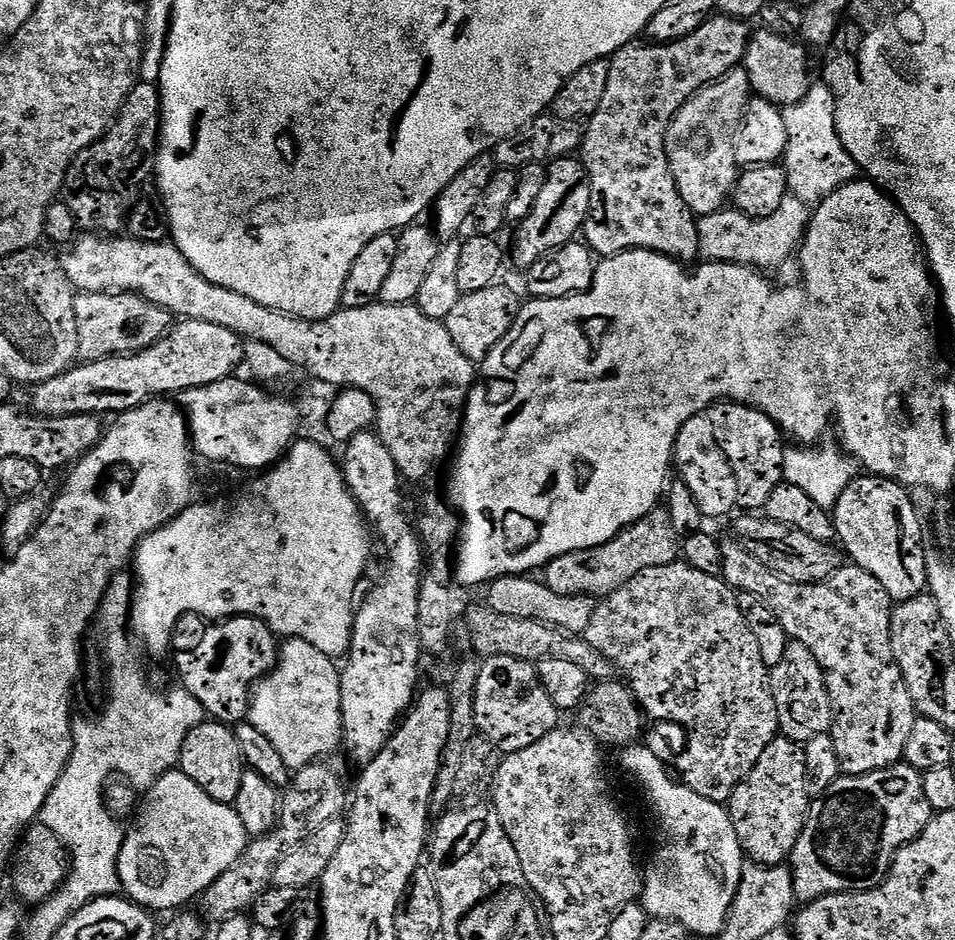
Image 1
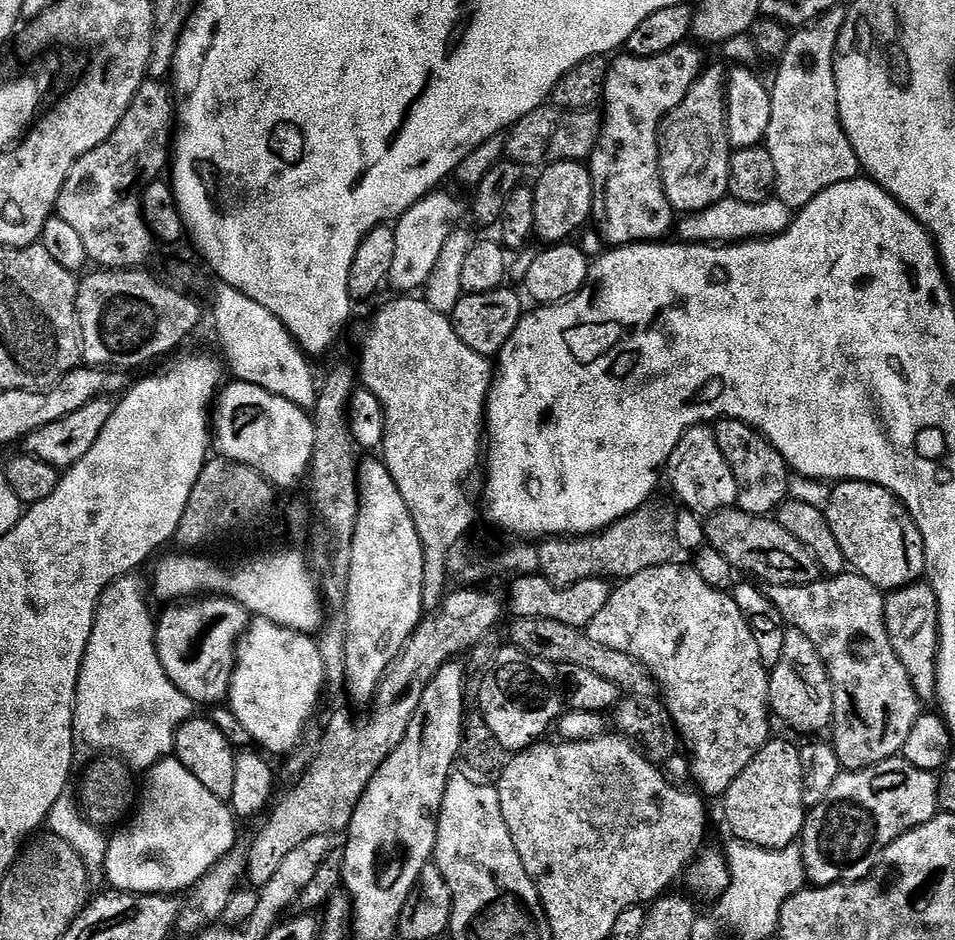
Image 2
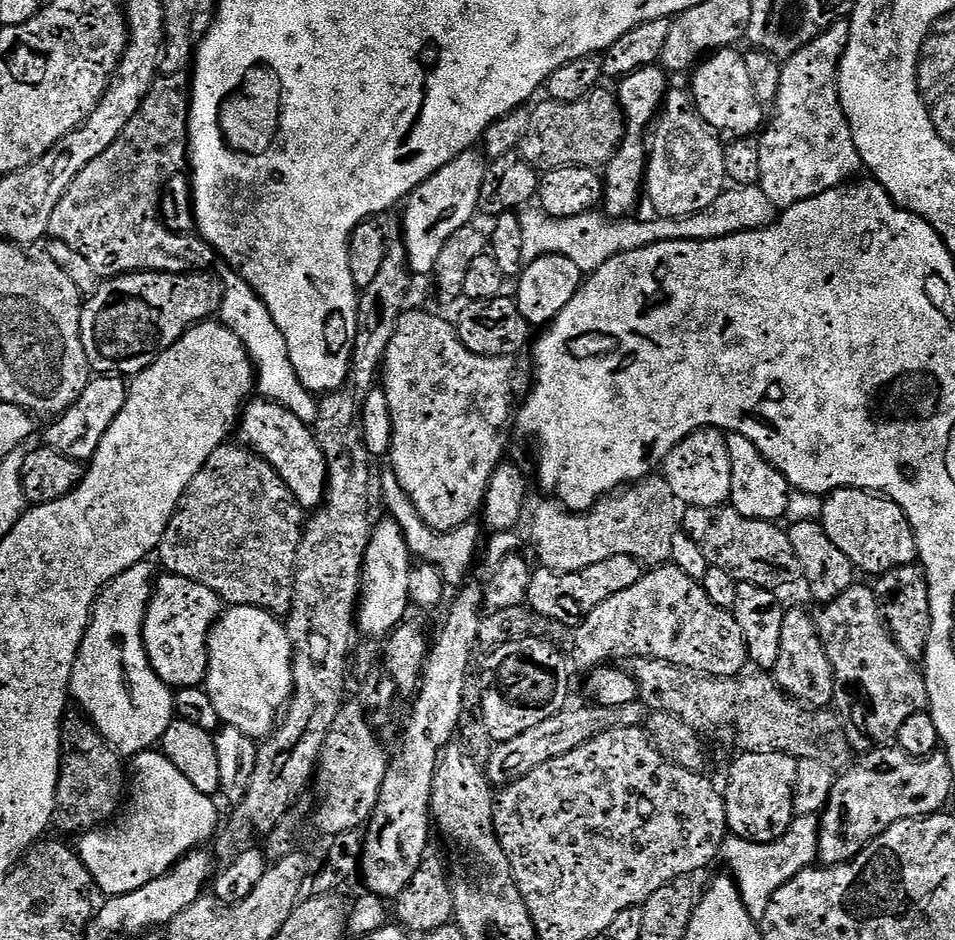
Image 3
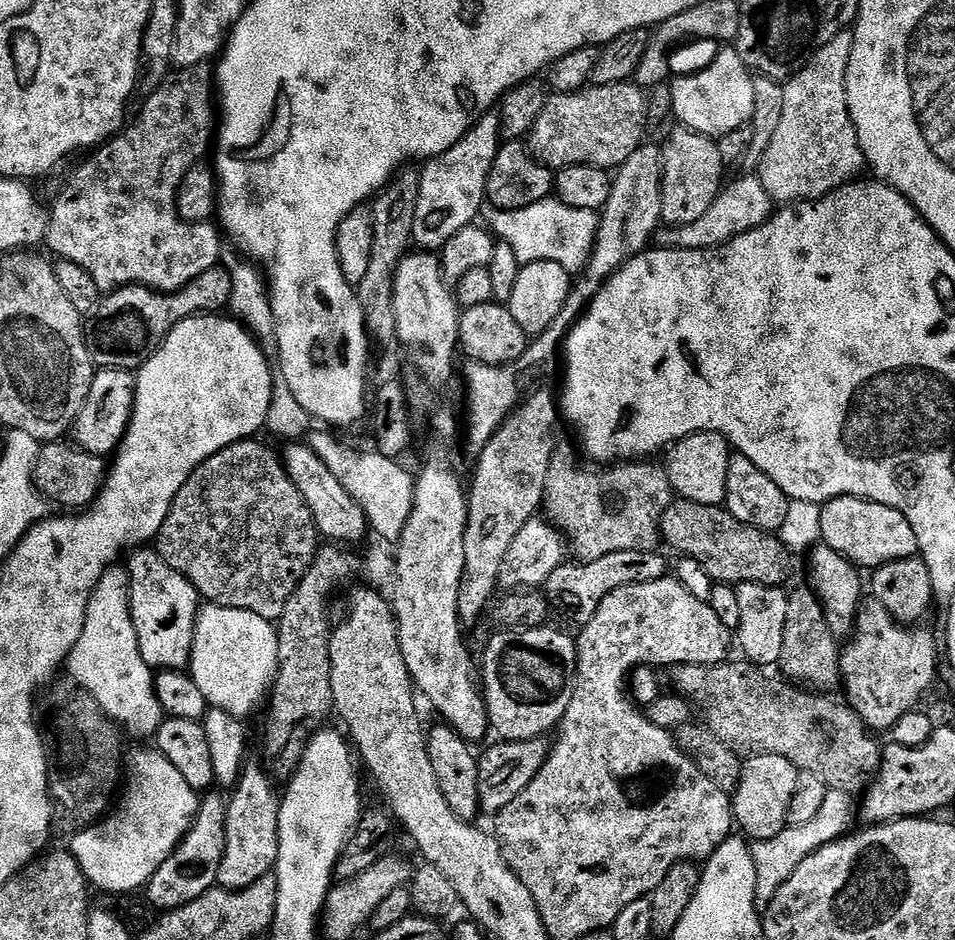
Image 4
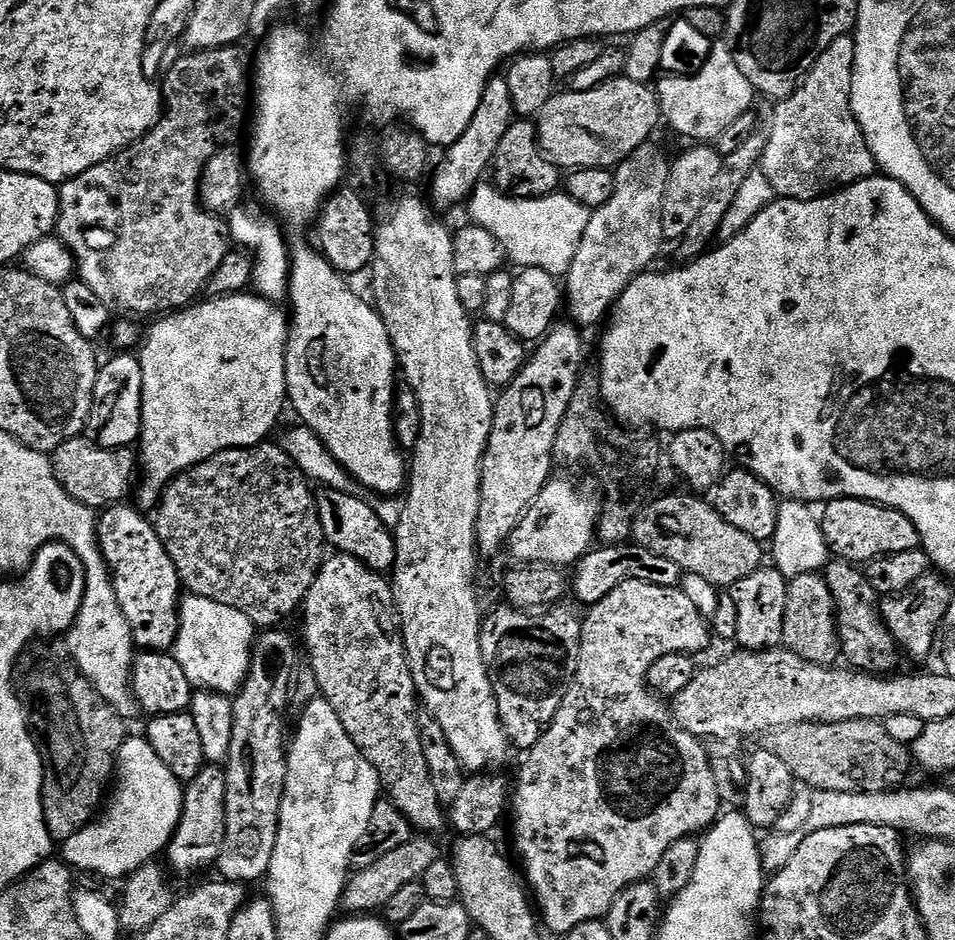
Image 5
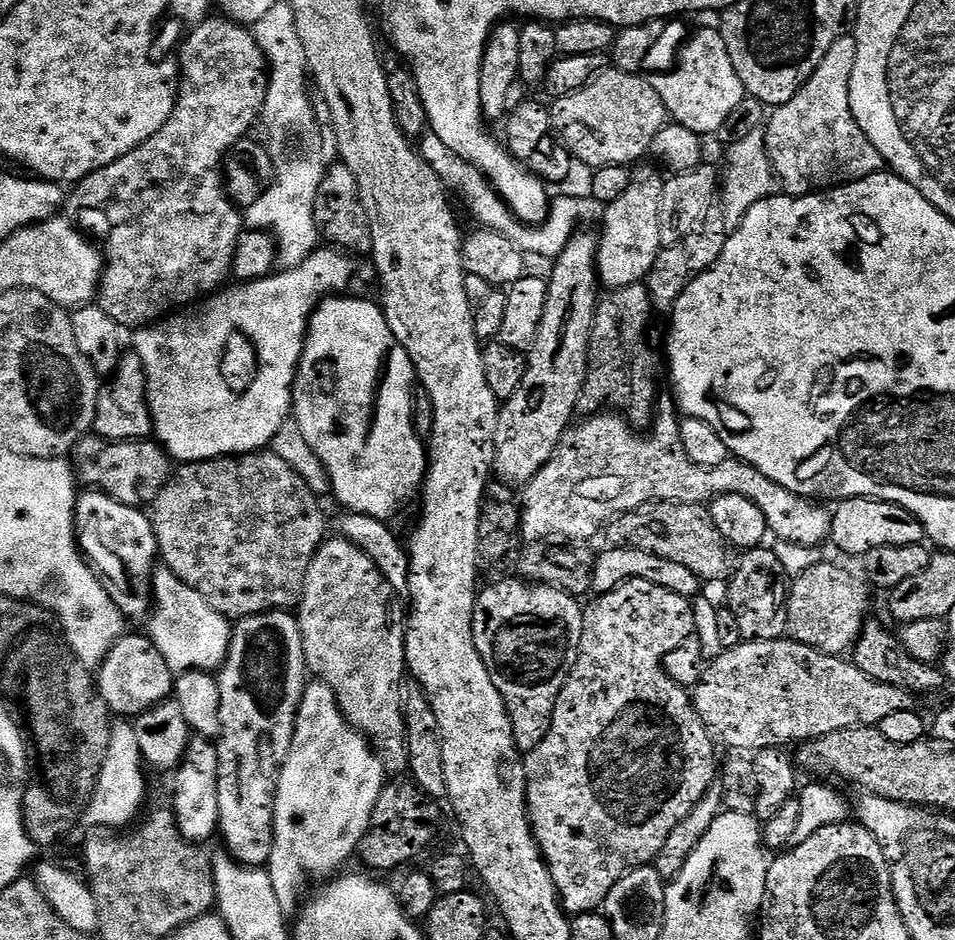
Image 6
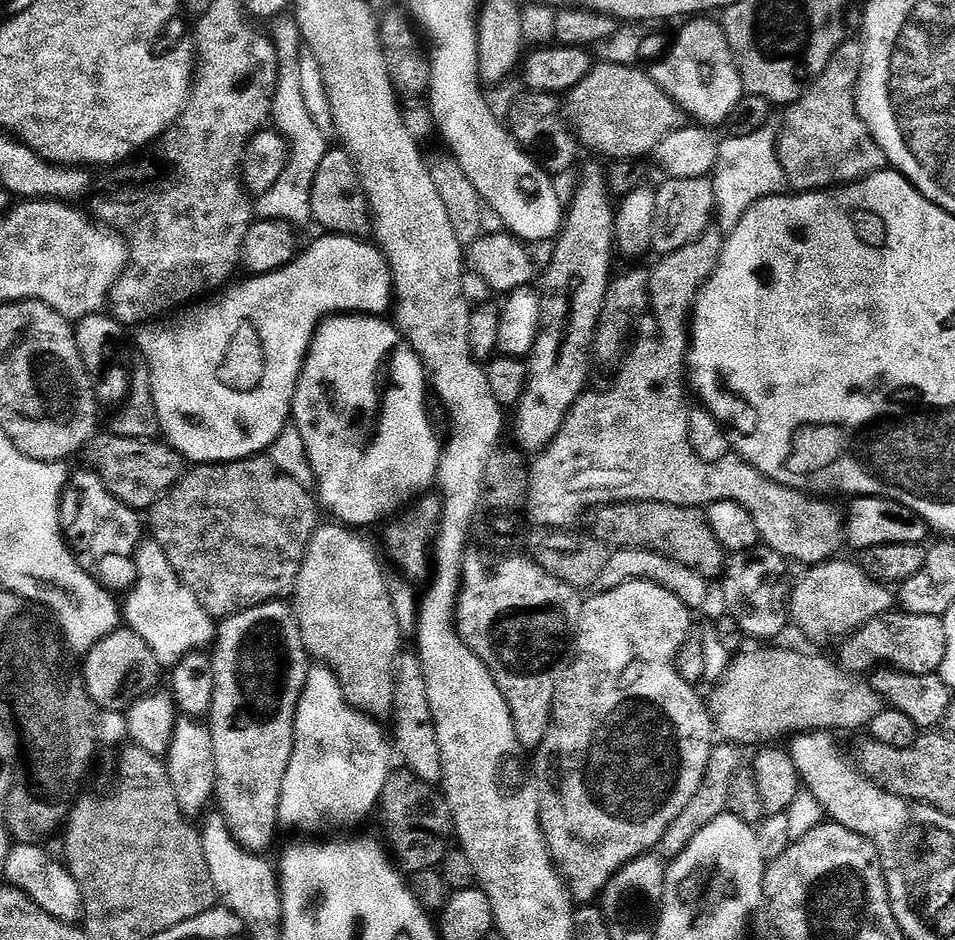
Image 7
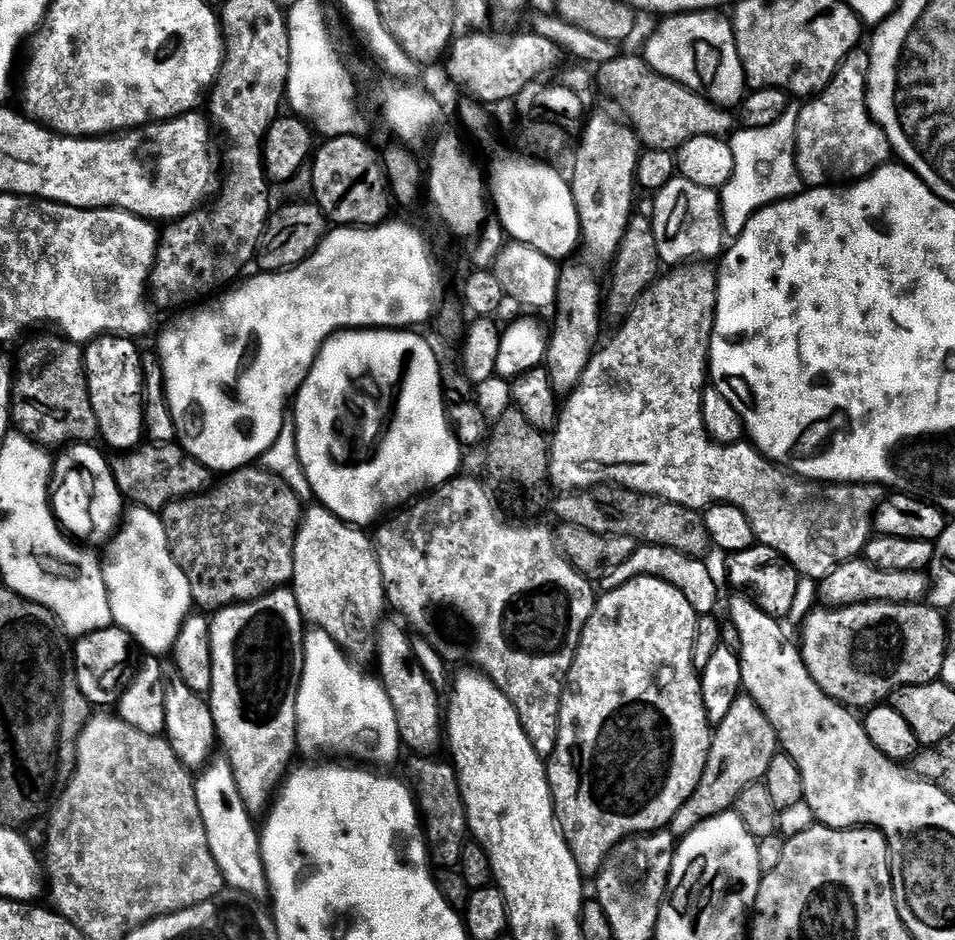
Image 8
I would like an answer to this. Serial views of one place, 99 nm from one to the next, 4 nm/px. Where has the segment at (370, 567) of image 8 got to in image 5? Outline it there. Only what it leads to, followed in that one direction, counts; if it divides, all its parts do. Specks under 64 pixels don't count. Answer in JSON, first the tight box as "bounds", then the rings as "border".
{"bounds":[302,555,446,834],"border":[[[329,555],[321,563],[320,573],[314,578],[314,582],[310,586],[310,590],[306,594],[302,605],[302,613],[304,612],[304,640],[308,643],[308,656],[312,659],[310,671],[316,675],[316,686],[322,693],[323,699],[328,700],[330,706],[334,706],[334,714],[338,714],[338,718],[342,722],[346,734],[350,734],[350,738],[356,743],[358,750],[375,766],[376,773],[380,775],[380,782],[387,799],[391,800],[392,805],[408,819],[409,824],[412,825],[417,833],[437,834],[436,832],[443,830],[444,824],[446,828],[446,812],[442,807],[442,801],[434,790],[434,782],[430,778],[428,763],[422,754],[420,726],[418,723],[418,697],[416,687],[412,681],[412,675],[408,669],[408,657],[404,655],[404,634],[400,627],[400,615],[396,613],[392,585],[381,573],[372,571],[363,561],[357,560],[350,555],[332,555]]]}

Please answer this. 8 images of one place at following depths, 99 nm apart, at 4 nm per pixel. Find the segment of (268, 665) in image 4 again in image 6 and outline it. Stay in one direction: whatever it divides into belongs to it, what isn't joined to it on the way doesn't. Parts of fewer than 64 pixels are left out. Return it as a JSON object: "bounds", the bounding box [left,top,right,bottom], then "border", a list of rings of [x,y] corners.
{"bounds":[150,566,234,674],"border":[[[167,566],[157,567],[150,584],[156,587],[156,600],[154,596],[154,607],[150,612],[150,638],[162,658],[166,658],[166,666],[170,666],[176,674],[193,670],[211,673],[219,669],[227,660],[228,647],[232,644],[234,628],[228,617],[218,614],[218,610],[211,608],[202,594],[181,582]]]}

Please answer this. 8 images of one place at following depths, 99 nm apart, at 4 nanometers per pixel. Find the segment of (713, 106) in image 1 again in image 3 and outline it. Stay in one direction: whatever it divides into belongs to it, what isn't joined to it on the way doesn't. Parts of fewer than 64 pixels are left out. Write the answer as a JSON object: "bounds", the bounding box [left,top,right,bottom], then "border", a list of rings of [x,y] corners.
{"bounds":[646,91,727,218],"border":[[[669,91],[666,103],[655,121],[654,131],[650,136],[650,151],[646,156],[646,200],[652,203],[653,213],[666,218],[686,218],[690,214],[698,214],[698,210],[706,210],[706,206],[710,206],[714,198],[726,191],[727,180],[724,144],[696,113],[691,95],[687,91]]]}

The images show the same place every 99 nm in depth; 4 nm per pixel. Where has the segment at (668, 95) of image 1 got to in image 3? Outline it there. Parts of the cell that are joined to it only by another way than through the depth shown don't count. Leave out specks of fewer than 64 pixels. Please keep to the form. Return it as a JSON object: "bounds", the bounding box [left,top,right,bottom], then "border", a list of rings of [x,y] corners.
{"bounds":[602,66,670,217],"border":[[[653,66],[634,70],[629,76],[619,81],[618,99],[620,111],[624,114],[626,131],[620,148],[602,168],[604,181],[602,208],[609,217],[631,217],[635,213],[632,211],[635,210],[636,203],[642,200],[642,189],[646,184],[646,133],[653,127],[670,91],[668,80],[670,80],[669,73],[665,72],[663,67]]]}

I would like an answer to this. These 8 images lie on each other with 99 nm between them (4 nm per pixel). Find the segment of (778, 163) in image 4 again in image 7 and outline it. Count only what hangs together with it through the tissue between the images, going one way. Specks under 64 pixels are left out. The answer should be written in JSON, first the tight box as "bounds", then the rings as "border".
{"bounds":[778,38,889,193],"border":[[[849,38],[838,48],[834,55],[832,55],[831,62],[827,64],[826,70],[821,74],[816,83],[804,93],[804,97],[801,100],[797,100],[794,104],[787,105],[786,111],[788,112],[784,116],[784,132],[782,128],[782,135],[778,140],[778,147],[780,149],[780,161],[784,167],[784,179],[789,185],[792,184],[797,193],[802,192],[814,192],[817,190],[827,190],[837,186],[843,186],[846,184],[855,184],[857,180],[863,180],[865,176],[870,176],[874,172],[887,169],[889,167],[888,156],[882,150],[882,146],[878,146],[878,142],[873,138],[872,132],[866,126],[866,122],[860,116],[860,112],[856,108],[856,84],[860,80],[862,66],[864,65],[864,46],[863,43],[855,38]]]}

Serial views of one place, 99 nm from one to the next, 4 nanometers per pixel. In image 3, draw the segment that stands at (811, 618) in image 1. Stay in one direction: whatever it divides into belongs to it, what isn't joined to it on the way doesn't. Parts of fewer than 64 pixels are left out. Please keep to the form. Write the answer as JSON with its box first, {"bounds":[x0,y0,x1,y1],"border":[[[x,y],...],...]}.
{"bounds":[814,583,928,750],"border":[[[853,583],[814,616],[836,679],[834,708],[844,725],[849,744],[856,750],[867,749],[868,740],[872,746],[895,741],[898,730],[902,730],[902,722],[906,722],[910,714],[925,711],[928,707],[923,671],[902,654],[888,633],[875,591],[860,583]]]}

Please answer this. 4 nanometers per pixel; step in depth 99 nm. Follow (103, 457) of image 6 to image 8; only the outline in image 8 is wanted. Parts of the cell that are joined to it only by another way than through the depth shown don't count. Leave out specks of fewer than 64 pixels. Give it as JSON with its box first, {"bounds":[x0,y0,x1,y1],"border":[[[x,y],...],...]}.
{"bounds":[111,443,210,510],"border":[[[141,443],[140,447],[124,450],[117,460],[111,461],[112,473],[118,482],[118,490],[125,501],[142,508],[162,510],[171,500],[180,500],[183,496],[193,496],[203,491],[210,482],[210,470],[188,455],[179,443],[154,444]]]}

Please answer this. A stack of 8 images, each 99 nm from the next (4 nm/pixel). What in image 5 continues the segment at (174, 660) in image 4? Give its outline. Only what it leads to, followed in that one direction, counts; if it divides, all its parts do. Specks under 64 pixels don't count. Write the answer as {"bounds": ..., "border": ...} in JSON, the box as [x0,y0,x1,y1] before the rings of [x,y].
{"bounds":[98,506,180,652],"border":[[[113,506],[98,520],[98,547],[112,574],[118,606],[126,614],[133,645],[150,652],[168,652],[180,629],[180,575],[158,538],[156,525],[135,507]]]}

